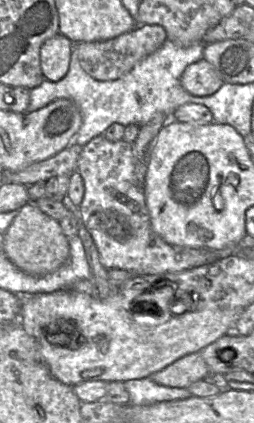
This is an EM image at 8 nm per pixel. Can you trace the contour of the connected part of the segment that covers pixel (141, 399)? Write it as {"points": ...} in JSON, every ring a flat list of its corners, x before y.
{"points":[[149,377,130,379,123,383,129,392,130,404,136,406,187,399,192,396,187,388,163,386,155,383]]}

